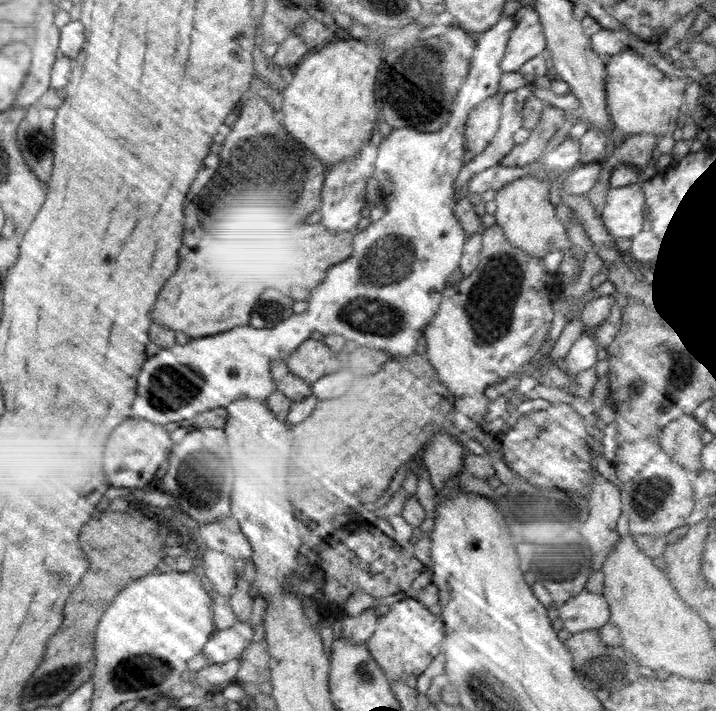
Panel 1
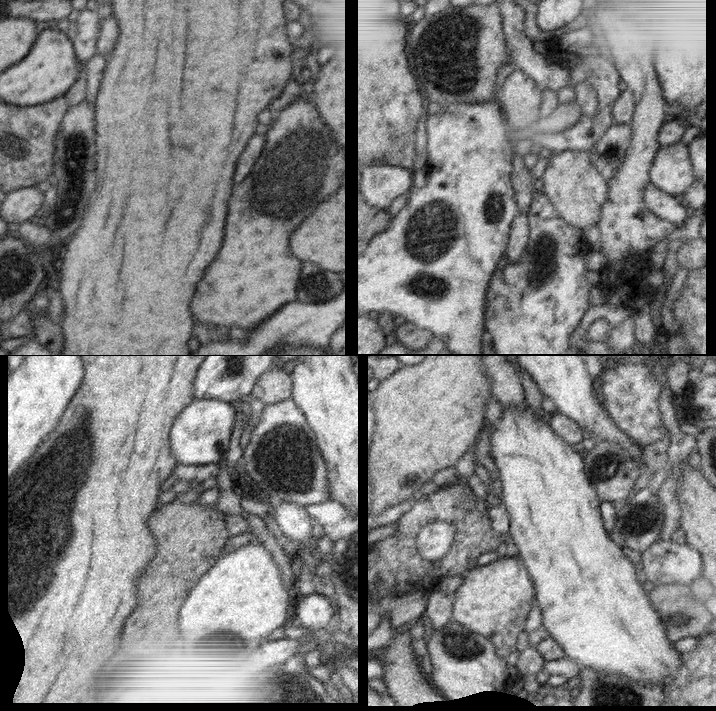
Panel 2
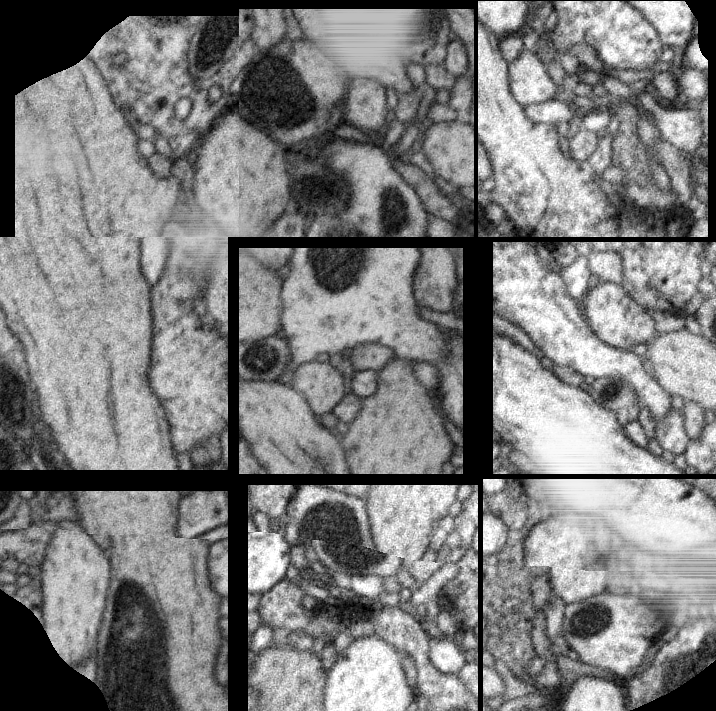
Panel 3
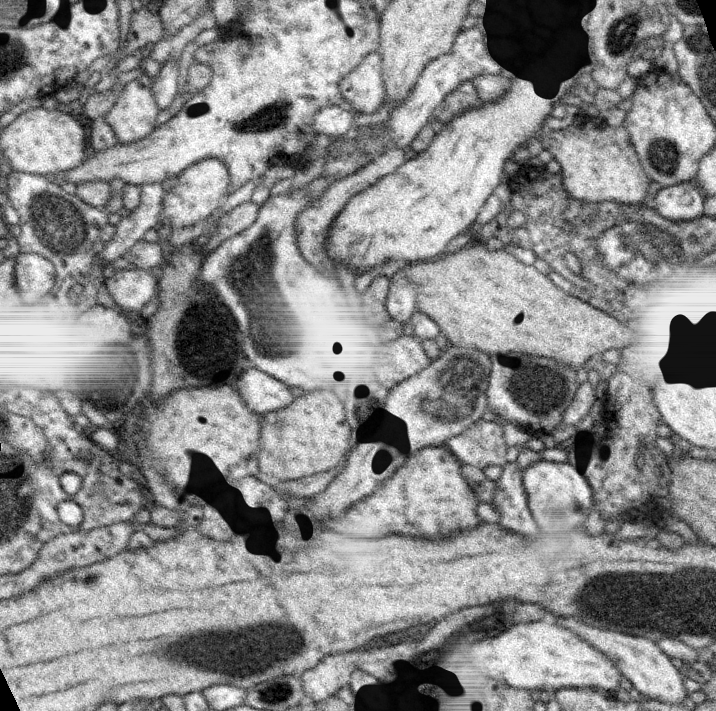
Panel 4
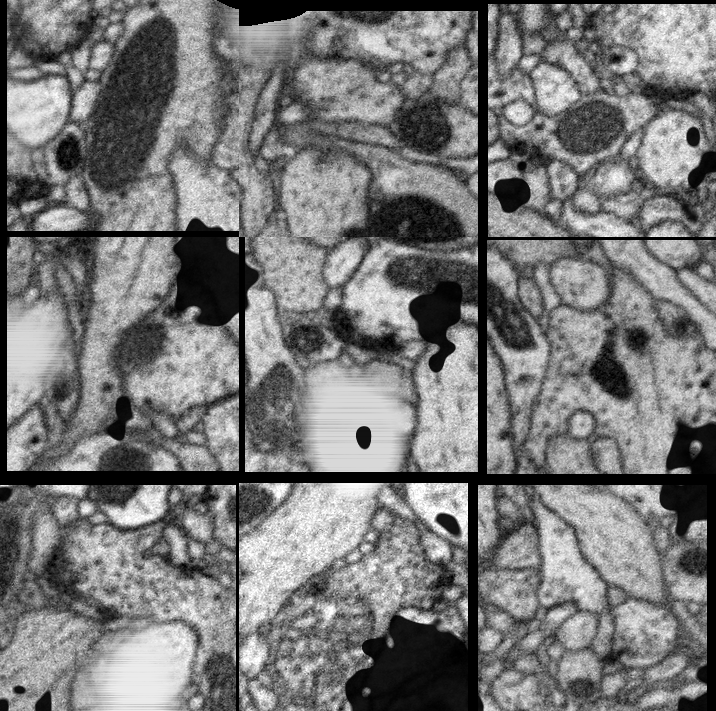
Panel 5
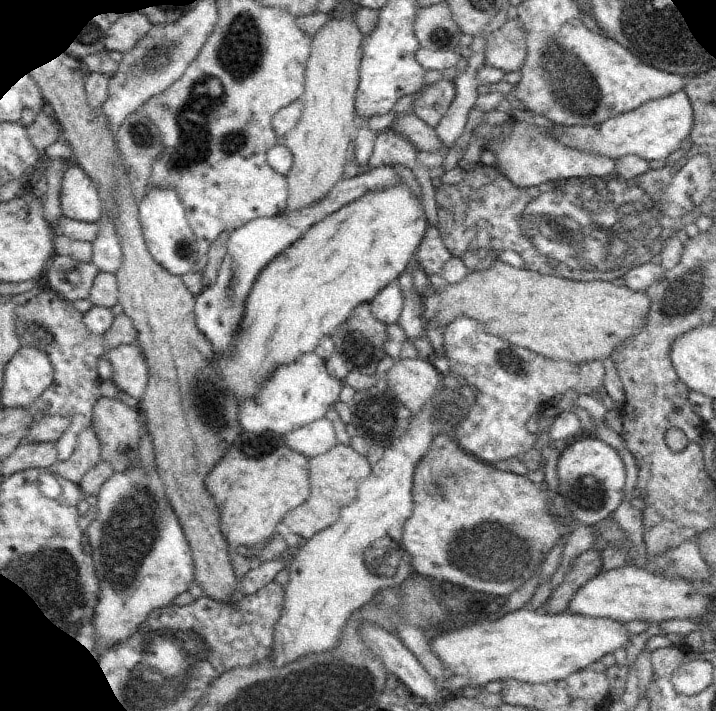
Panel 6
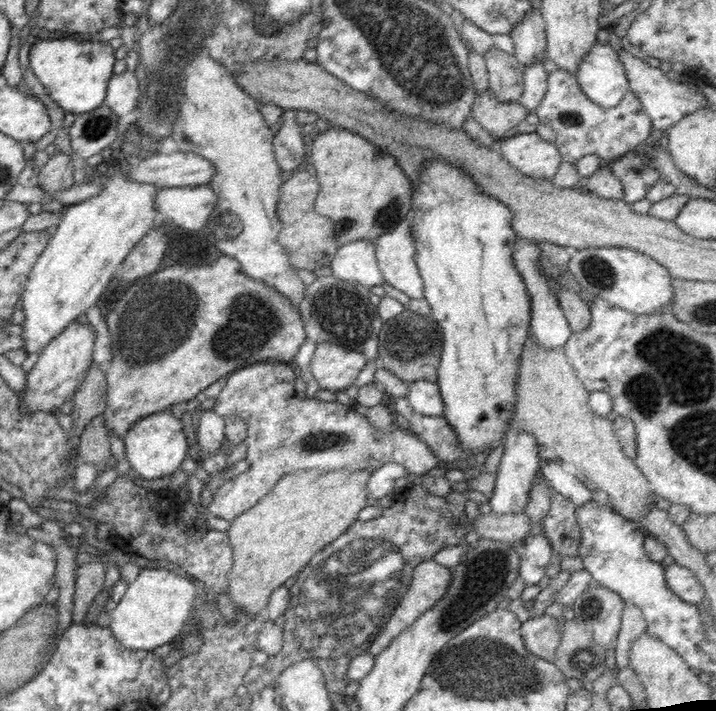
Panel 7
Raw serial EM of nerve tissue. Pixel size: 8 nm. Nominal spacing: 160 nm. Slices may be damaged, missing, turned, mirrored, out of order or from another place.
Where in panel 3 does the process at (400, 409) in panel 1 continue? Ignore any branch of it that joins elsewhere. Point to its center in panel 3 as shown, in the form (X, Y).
(395, 449)

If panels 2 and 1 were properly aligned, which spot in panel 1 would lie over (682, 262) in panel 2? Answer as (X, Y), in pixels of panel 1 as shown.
(631, 309)

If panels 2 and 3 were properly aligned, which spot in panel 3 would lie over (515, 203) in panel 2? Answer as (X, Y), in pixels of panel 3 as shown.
(408, 186)

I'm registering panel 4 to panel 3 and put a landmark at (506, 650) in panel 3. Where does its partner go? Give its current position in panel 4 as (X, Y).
(680, 250)

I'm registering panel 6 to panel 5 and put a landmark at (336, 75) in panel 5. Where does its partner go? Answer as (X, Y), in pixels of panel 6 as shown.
(132, 565)

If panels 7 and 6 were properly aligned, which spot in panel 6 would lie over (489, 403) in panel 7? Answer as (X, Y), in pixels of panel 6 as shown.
(352, 241)

